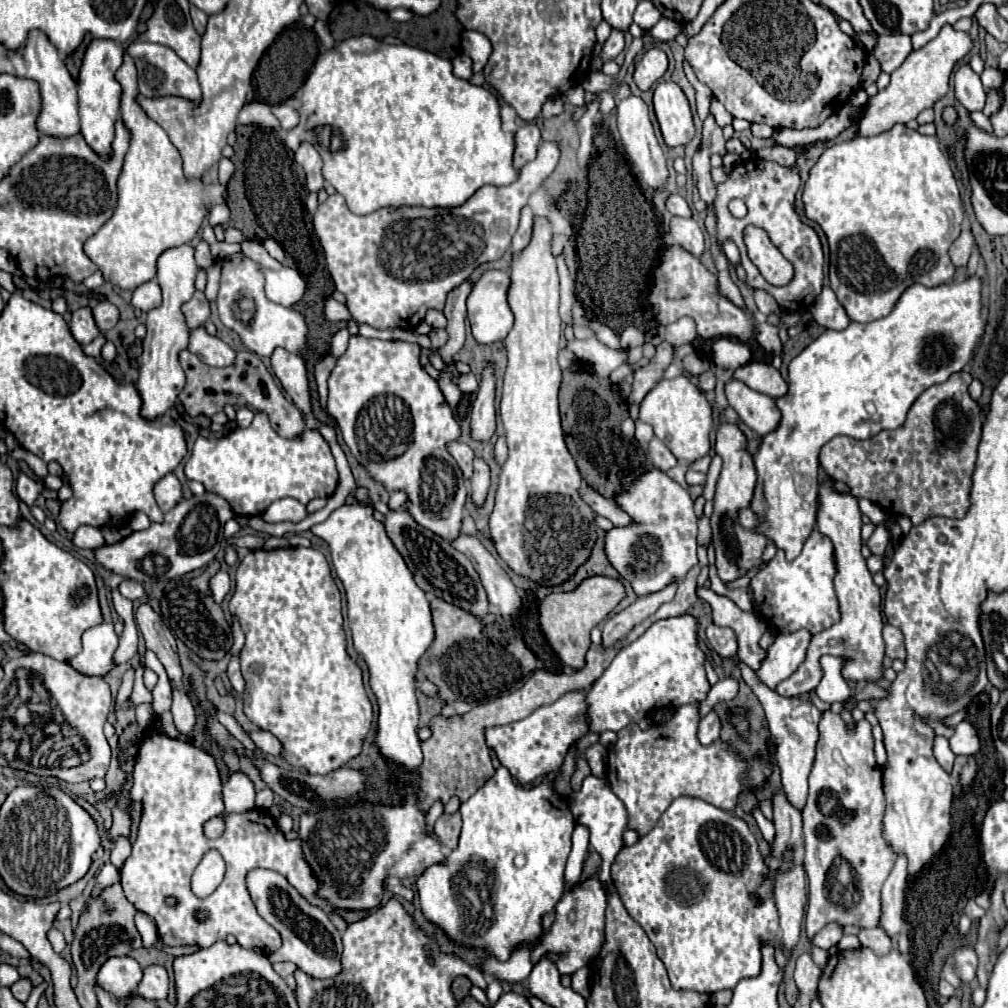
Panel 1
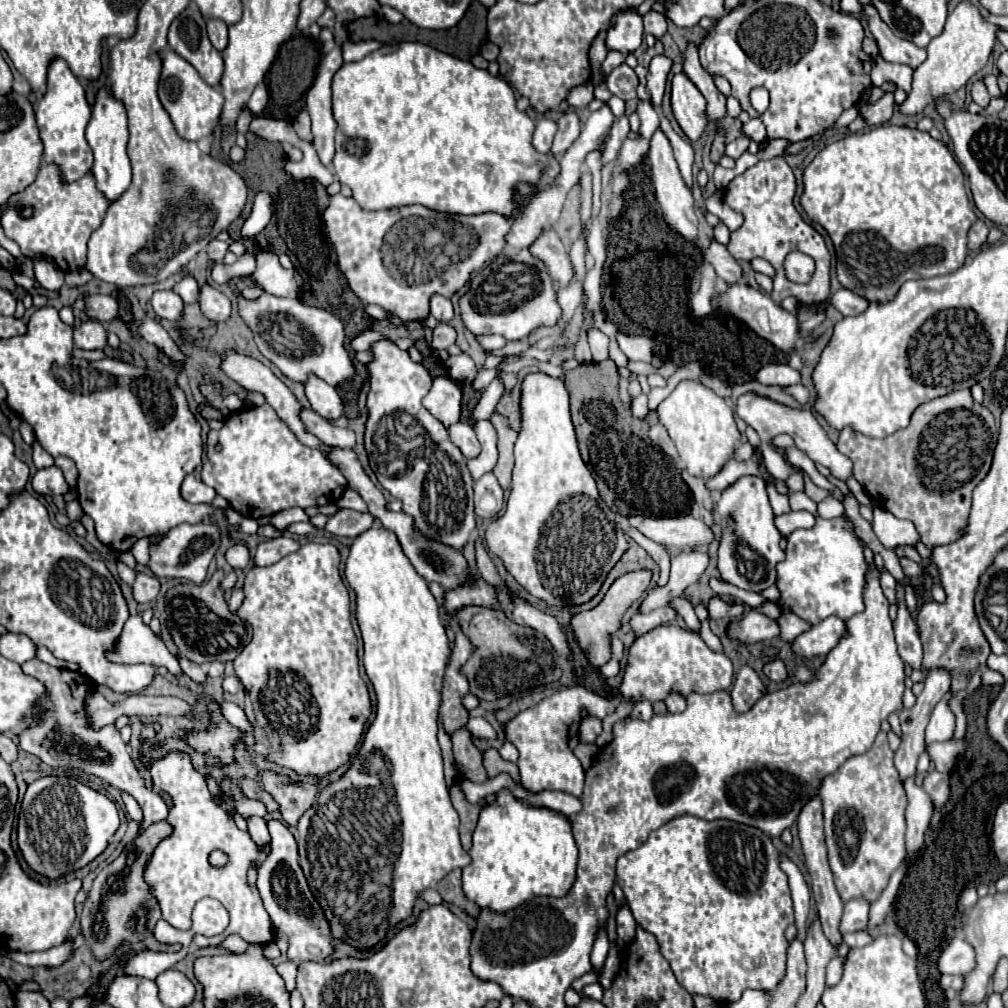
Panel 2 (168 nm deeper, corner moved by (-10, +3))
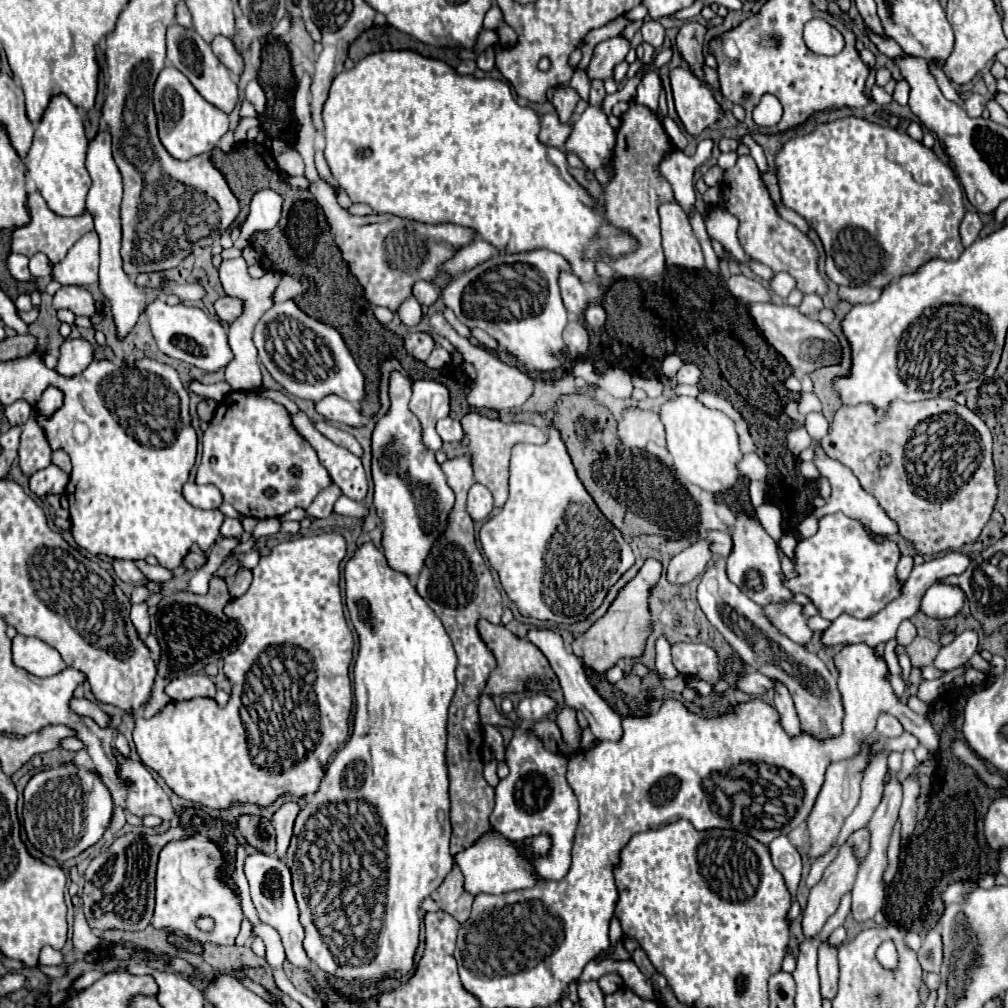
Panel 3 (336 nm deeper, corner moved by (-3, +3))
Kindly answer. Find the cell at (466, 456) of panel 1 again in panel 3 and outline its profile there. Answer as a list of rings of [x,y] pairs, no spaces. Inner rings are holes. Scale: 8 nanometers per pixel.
[[[442,418],[436,426],[442,442],[460,442],[464,432],[462,432],[462,426],[460,426],[460,420],[452,420],[452,418]]]

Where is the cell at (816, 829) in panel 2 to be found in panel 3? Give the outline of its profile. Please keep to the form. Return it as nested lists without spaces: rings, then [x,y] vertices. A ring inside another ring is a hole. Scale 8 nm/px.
[[[824,940],[818,948],[818,974],[820,974],[822,998],[832,1000],[838,986],[838,958],[836,958],[836,948],[828,940]]]

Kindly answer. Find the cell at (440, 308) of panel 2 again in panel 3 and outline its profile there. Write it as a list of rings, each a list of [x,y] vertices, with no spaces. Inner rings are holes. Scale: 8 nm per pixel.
[[[416,282],[414,284],[414,298],[422,304],[422,306],[432,306],[438,300],[438,290],[434,284],[430,282]]]

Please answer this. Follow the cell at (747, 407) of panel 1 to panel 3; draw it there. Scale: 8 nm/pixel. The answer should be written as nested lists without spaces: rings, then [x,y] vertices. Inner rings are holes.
[[[820,444],[814,446],[814,464],[816,464],[816,468],[820,470],[820,476],[828,478],[828,482],[830,482],[830,486],[832,486],[832,496],[830,496],[828,504],[824,504],[821,508],[814,508],[811,512],[814,517],[820,519],[825,515],[834,514],[834,512],[844,512],[846,516],[850,516],[850,518],[854,518],[854,520],[860,520],[864,526],[868,526],[870,530],[874,530],[874,532],[878,532],[878,534],[890,536],[890,534],[896,534],[896,532],[898,532],[898,530],[896,530],[896,524],[884,514],[884,510],[882,510],[880,504],[876,502],[876,498],[872,498],[870,494],[866,494],[866,492],[862,490],[862,486],[860,486],[858,478],[852,474],[852,470],[850,470],[848,466],[844,466],[842,462],[830,458],[830,456],[824,452],[824,448],[822,448]]]

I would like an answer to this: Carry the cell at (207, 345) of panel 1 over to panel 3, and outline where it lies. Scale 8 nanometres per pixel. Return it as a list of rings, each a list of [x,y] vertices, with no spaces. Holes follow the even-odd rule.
[[[298,410],[296,414],[290,414],[290,420],[294,430],[316,450],[320,464],[328,470],[328,474],[332,476],[332,482],[342,490],[342,494],[362,502],[368,494],[368,480],[360,458],[350,450],[336,446],[326,436],[322,436],[302,410]]]

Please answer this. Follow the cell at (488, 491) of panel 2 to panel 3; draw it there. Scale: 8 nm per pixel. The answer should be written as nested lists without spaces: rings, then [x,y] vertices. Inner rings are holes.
[[[472,484],[468,492],[468,514],[474,520],[486,520],[494,510],[494,498],[484,484]]]

